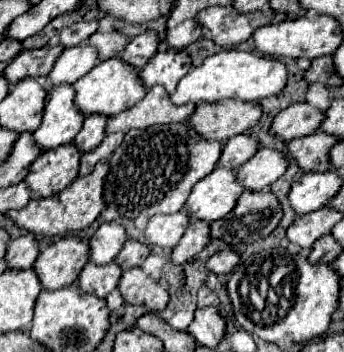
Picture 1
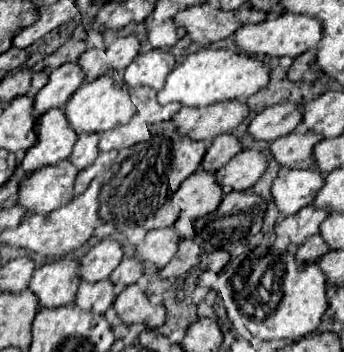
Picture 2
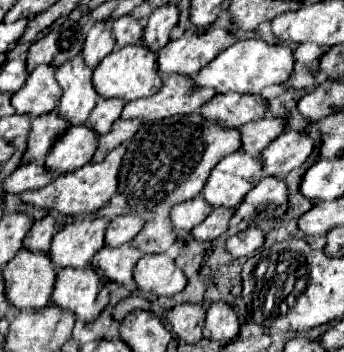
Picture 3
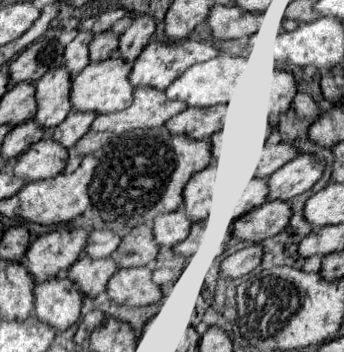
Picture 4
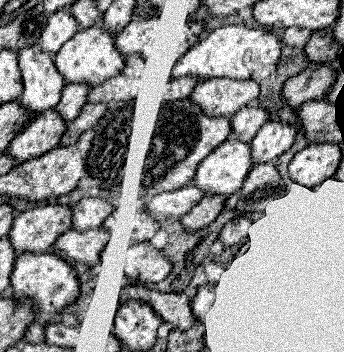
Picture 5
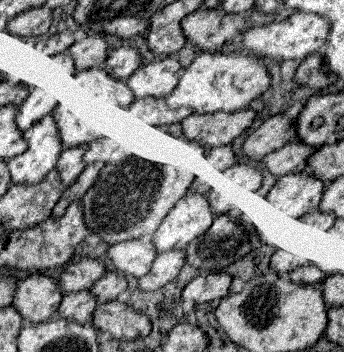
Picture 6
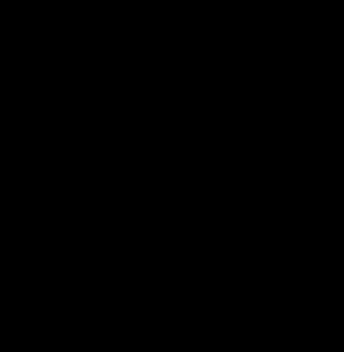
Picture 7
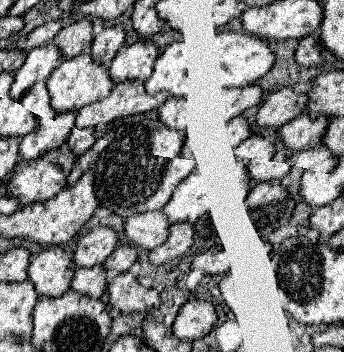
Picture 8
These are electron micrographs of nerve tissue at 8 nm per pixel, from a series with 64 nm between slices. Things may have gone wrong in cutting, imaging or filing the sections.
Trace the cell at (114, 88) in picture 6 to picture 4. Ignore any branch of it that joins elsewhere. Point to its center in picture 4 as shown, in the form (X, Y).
(104, 87)

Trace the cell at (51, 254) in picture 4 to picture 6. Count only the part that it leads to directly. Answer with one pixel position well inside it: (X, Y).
(37, 302)

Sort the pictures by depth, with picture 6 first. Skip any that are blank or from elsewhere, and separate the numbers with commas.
6, 8, 2, 1, 5, 3, 4

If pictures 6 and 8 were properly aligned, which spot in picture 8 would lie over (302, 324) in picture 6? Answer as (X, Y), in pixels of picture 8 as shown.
(341, 298)

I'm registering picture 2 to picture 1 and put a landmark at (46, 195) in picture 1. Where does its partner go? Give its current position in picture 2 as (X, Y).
(45, 209)

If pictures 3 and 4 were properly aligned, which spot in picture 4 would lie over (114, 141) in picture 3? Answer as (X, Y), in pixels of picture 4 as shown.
(80, 157)

